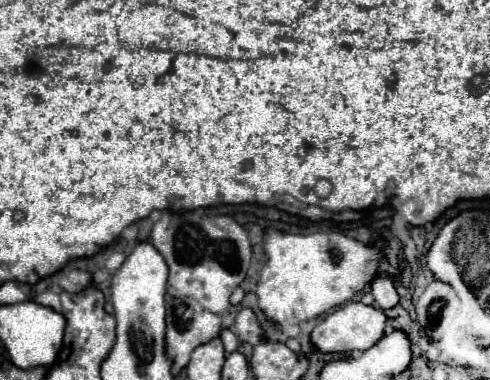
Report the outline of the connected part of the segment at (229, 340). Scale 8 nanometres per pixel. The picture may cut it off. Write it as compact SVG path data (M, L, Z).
M222 330L220 338L222 338L222 342L224 342L226 354L232 354L232 352L238 348L238 338L236 338L236 334L234 334L232 330Z

